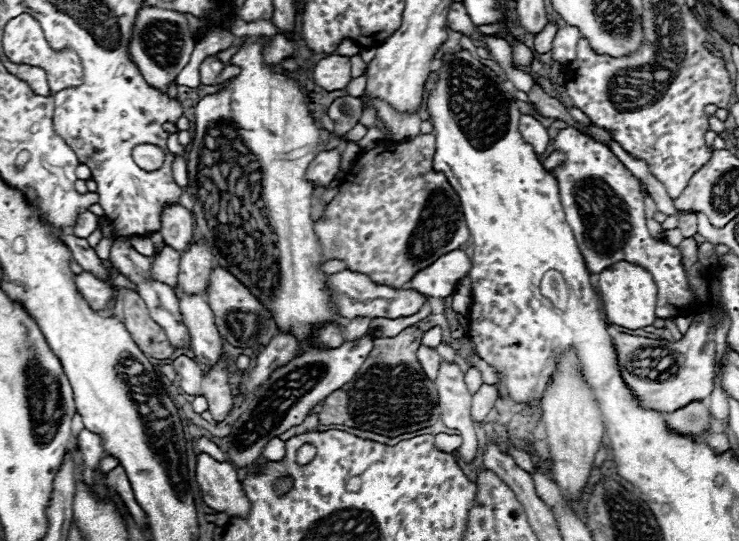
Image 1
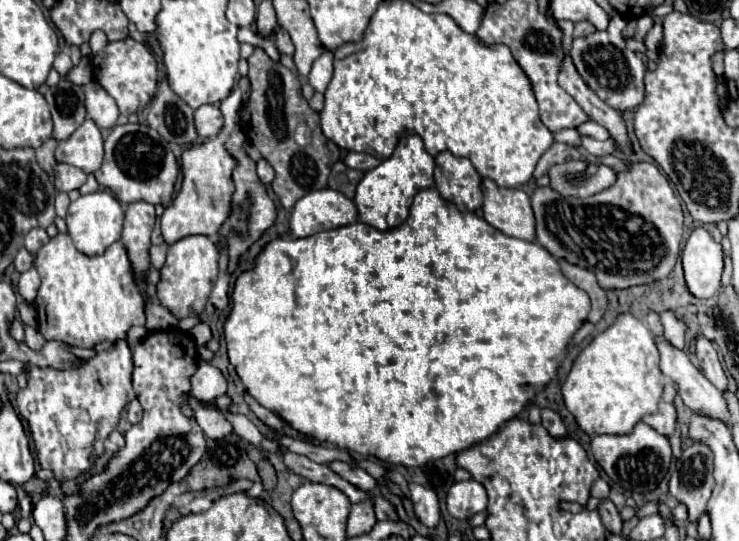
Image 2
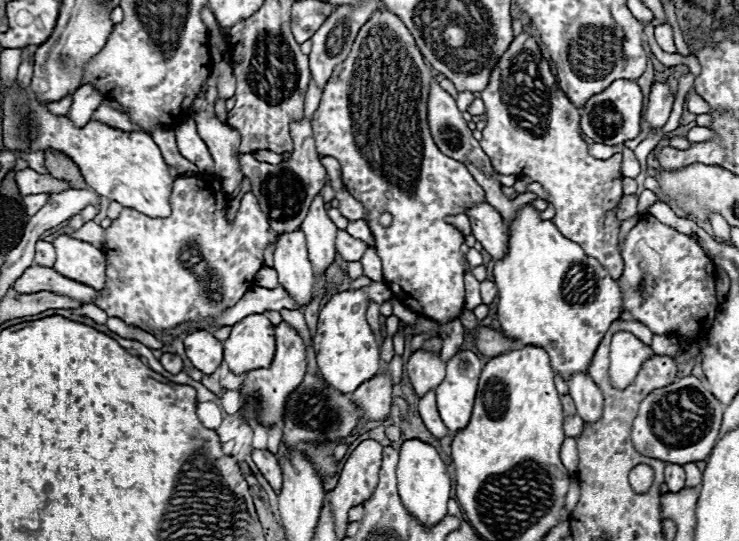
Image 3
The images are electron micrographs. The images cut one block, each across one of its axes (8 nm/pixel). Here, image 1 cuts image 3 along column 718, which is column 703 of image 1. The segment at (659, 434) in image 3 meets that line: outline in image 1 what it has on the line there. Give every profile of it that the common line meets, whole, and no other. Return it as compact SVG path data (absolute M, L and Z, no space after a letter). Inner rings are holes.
M690 402L688 406L666 414L666 420L672 430L680 434L692 434L696 438L702 434L702 430L714 424L714 418L708 412L706 402Z

